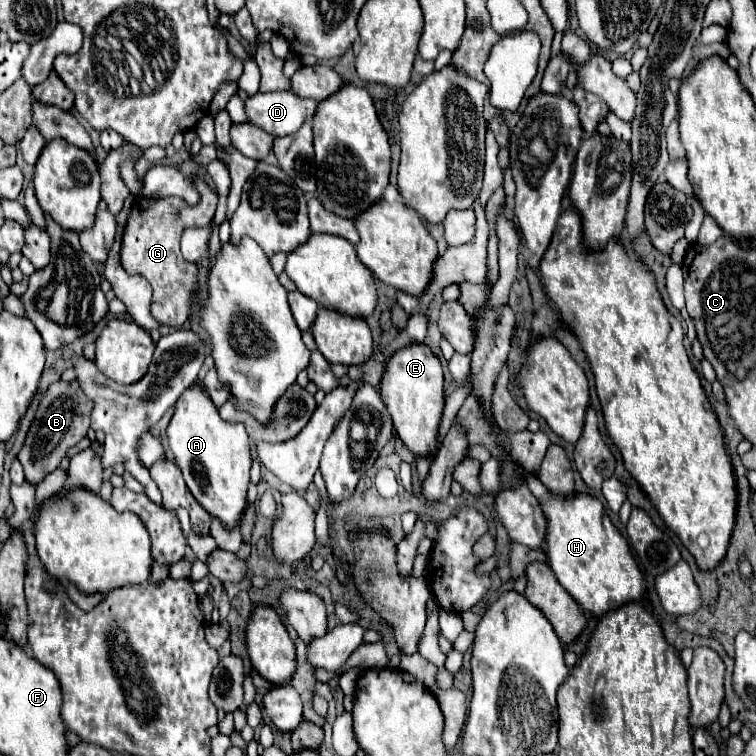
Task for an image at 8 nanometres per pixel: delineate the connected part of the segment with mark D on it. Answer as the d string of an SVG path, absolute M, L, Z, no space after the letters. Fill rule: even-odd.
M257 92L245 102L247 122L271 136L295 134L315 108L313 100L301 100L291 92Z

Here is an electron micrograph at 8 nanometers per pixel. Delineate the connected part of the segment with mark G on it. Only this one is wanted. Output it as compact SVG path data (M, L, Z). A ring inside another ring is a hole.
M197 178L195 184L201 194L201 202L197 202L195 206L175 196L159 198L155 202L135 198L121 248L121 260L123 266L127 266L127 272L143 274L153 288L153 304L151 304L153 316L157 318L159 324L171 328L179 328L187 322L193 310L191 294L197 282L195 264L191 264L189 268L189 262L181 254L181 234L187 226L195 226L195 228L209 226L217 208L217 194L211 190L211 186L203 178Z

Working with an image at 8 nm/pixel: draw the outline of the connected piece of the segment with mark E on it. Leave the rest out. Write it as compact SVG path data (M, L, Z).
M413 342L407 348L397 350L385 364L379 394L381 400L387 404L393 416L393 426L409 452L413 452L415 456L433 452L437 448L437 430L445 406L443 372L439 358L421 342Z

